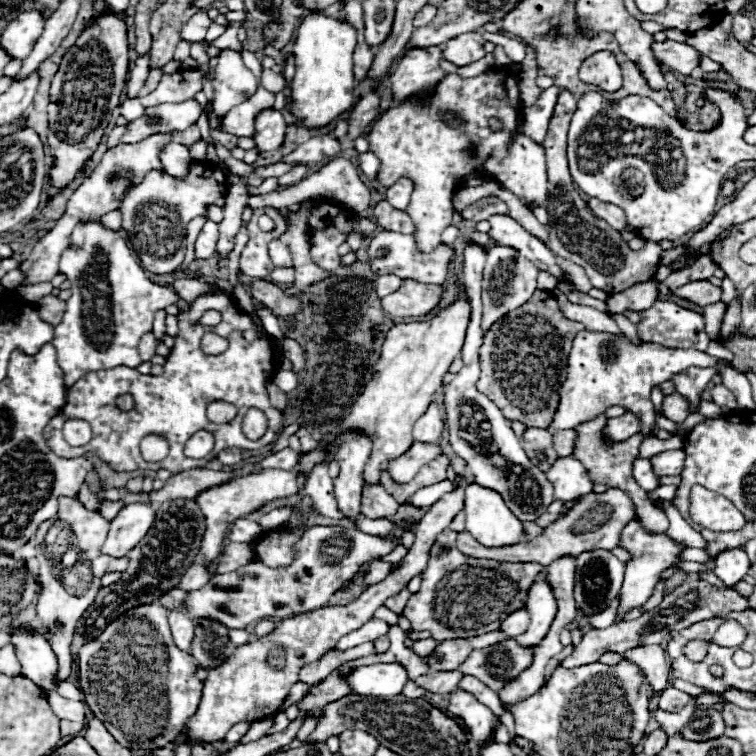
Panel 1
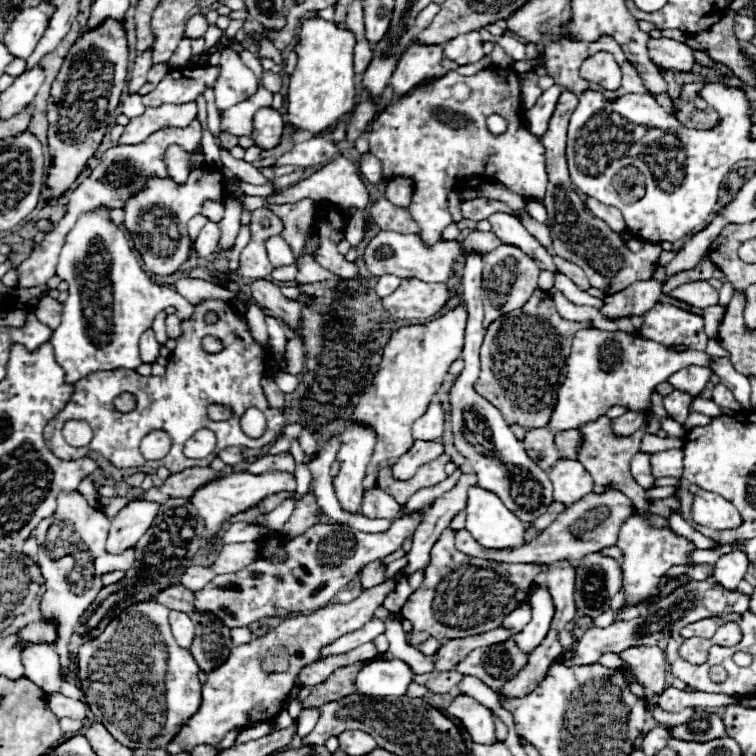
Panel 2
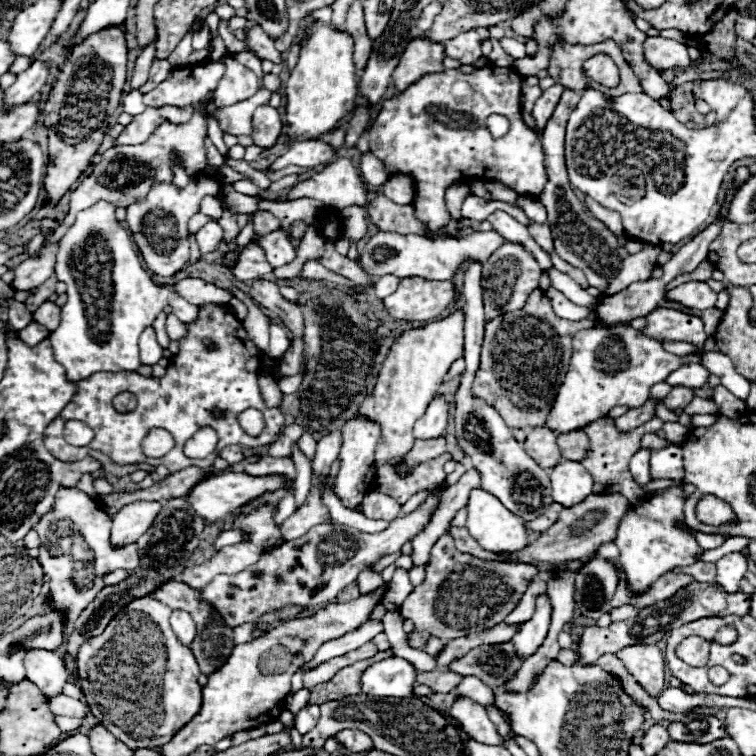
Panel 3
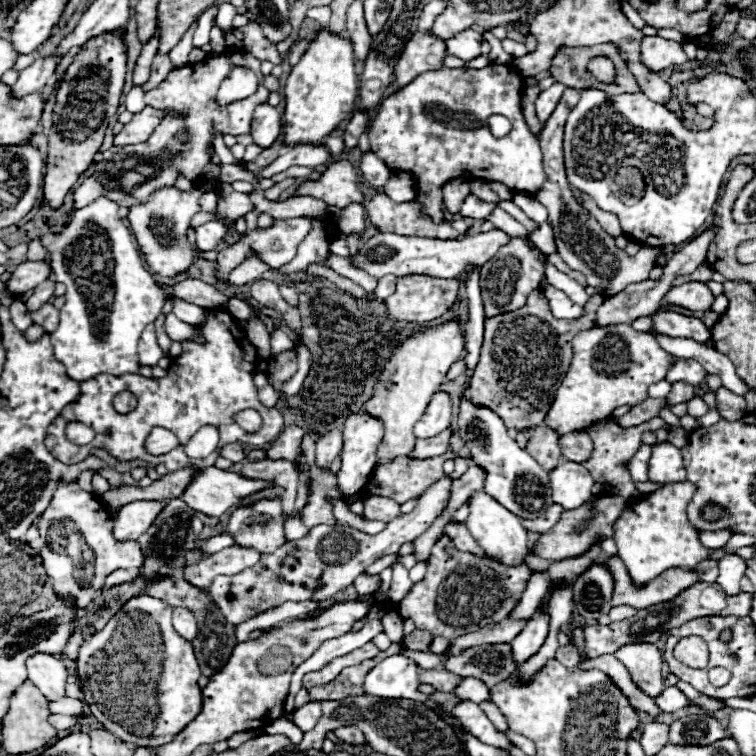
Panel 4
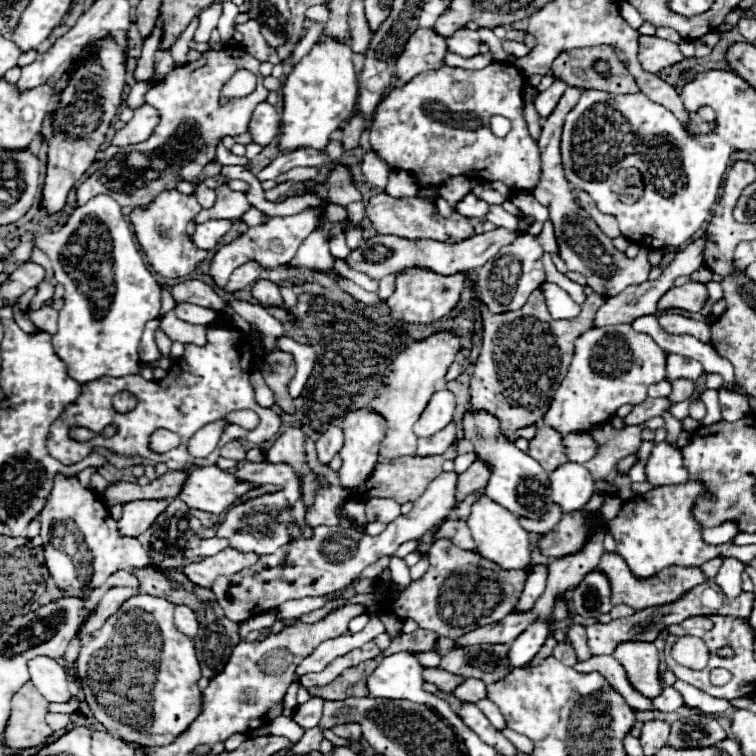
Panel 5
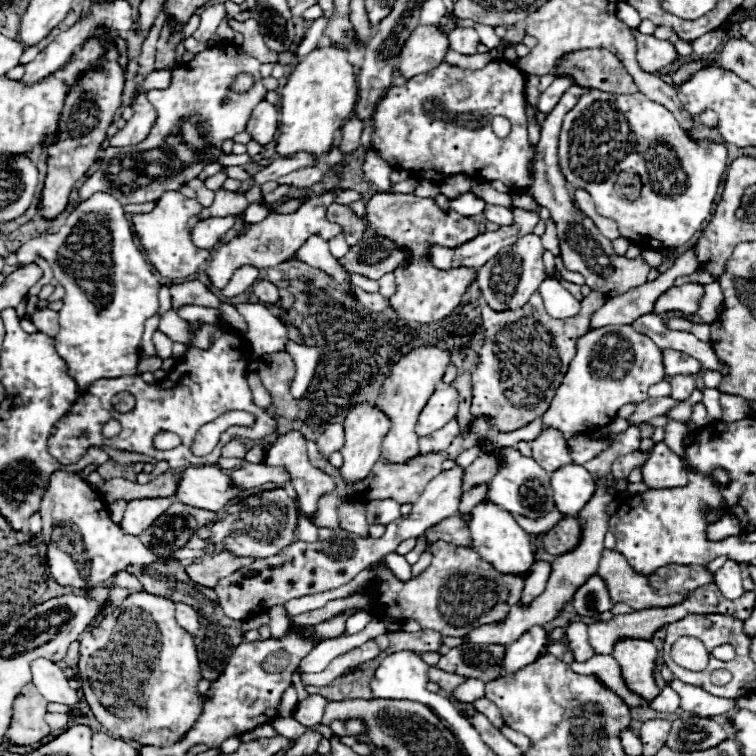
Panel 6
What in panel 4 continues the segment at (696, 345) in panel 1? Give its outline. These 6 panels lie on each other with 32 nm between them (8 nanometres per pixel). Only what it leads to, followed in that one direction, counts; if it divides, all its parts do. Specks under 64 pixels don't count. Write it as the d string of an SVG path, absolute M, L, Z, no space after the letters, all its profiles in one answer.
M660 308L652 318L652 332L670 336L670 338L692 338L700 344L704 344L710 338L710 332L706 330L704 322L692 316L684 316L680 312L664 310Z

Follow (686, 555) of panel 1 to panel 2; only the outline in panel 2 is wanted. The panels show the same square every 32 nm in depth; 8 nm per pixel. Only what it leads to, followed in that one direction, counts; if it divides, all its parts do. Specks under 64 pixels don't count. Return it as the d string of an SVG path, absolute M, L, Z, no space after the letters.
M738 544L738 546L722 546L722 548L718 548L718 550L692 550L690 554L688 554L688 558L692 560L692 562L696 562L696 564L714 564L722 554L726 554L726 552L730 552L732 548L740 548L742 544Z

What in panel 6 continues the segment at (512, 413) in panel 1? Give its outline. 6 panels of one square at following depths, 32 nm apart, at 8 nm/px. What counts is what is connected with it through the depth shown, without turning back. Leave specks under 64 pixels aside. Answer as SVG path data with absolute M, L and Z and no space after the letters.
M591 291L581 302L578 316L554 320L546 312L538 292L532 294L520 310L506 312L492 312L490 306L478 298L486 340L480 350L480 362L472 372L472 416L490 416L500 432L514 432L542 418L576 354L578 338L590 330L592 314L606 300L605 294Z

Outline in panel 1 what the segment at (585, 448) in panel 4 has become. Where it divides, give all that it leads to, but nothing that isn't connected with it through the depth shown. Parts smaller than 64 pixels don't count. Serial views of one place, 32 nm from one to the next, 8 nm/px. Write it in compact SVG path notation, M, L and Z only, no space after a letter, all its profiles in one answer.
M560 430L560 432L556 432L554 434L556 452L560 456L570 456L572 454L572 446L574 446L574 438L576 438L574 430Z

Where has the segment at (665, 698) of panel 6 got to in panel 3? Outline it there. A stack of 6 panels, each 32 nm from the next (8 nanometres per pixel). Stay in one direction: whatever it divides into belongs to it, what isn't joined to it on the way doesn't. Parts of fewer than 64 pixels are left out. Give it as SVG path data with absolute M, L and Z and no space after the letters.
M666 688L660 696L658 696L658 704L662 710L668 710L668 712L682 712L686 708L694 708L694 706L700 706L700 700L692 694L686 694L684 690L680 688Z

